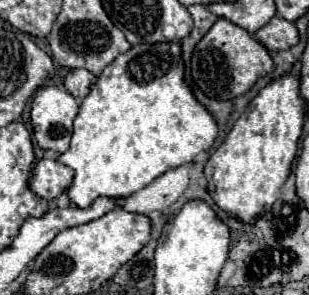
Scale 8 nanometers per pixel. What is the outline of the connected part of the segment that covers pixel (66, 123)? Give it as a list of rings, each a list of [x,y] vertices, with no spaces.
[[[54,85],[42,87],[32,101],[32,129],[34,139],[42,149],[54,149],[64,153],[72,137],[72,121],[78,115],[76,99]]]

